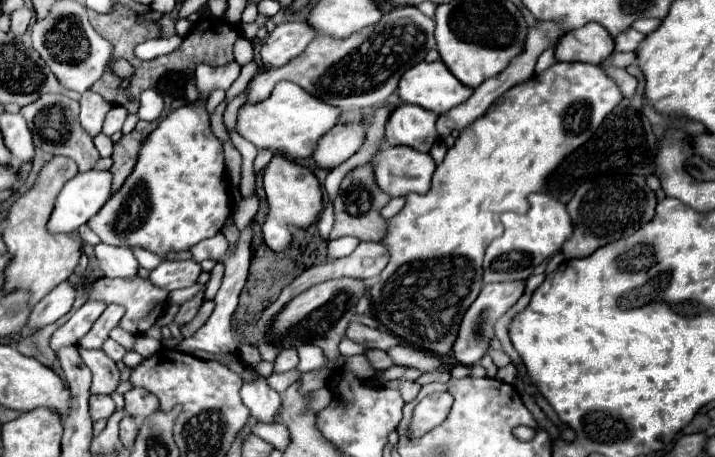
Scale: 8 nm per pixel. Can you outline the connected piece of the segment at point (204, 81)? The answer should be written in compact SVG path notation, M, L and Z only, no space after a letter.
M236 61L222 65L222 67L210 67L210 65L198 65L196 67L196 83L202 99L208 97L212 89L228 89L236 77L240 75L240 65Z

